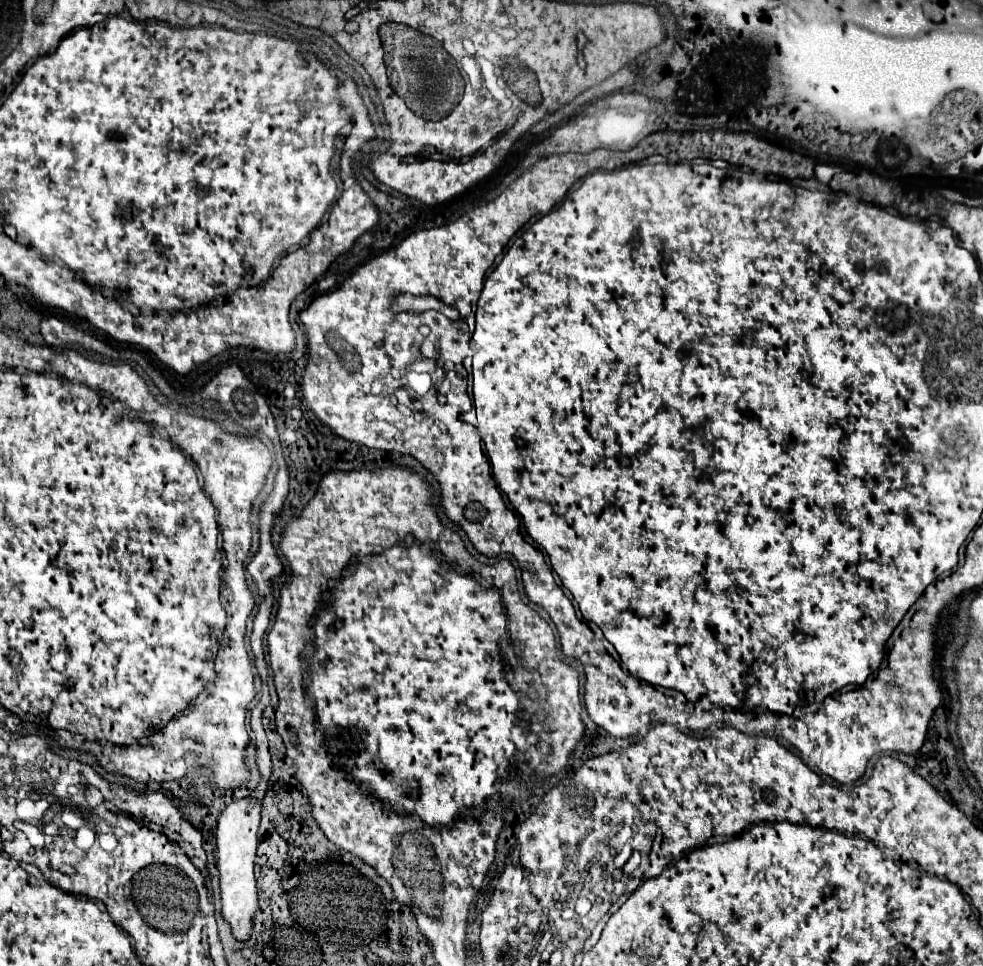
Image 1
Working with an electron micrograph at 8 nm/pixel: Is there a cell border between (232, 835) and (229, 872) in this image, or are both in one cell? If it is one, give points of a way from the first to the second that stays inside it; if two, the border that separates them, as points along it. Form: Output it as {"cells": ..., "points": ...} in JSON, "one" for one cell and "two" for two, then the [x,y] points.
{"cells":"one","points":[[234,854]]}

